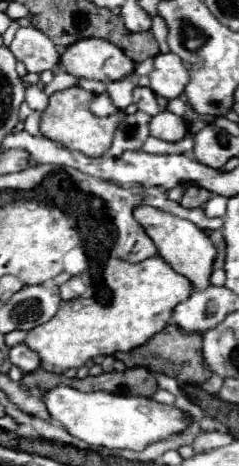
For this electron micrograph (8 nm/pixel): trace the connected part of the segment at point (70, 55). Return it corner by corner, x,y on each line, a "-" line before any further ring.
82,39
66,47
60,63
76,77
104,83
126,79
136,67
136,63
120,47
104,39

